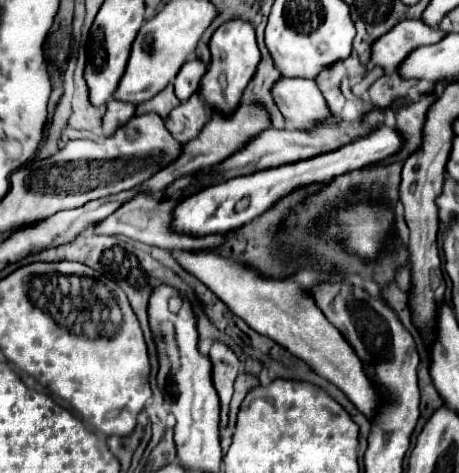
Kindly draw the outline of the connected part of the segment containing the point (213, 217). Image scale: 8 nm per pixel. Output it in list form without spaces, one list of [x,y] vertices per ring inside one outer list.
[[[382,125],[372,135],[352,141],[352,145],[344,145],[342,149],[336,149],[332,153],[324,153],[324,155],[318,155],[318,157],[312,157],[306,161],[298,161],[294,165],[282,165],[282,167],[258,171],[254,175],[236,177],[230,181],[212,185],[210,189],[202,189],[202,193],[194,193],[194,197],[186,197],[186,201],[180,201],[172,209],[170,229],[178,235],[192,235],[192,237],[206,237],[206,235],[214,235],[214,233],[234,231],[234,229],[250,223],[260,213],[264,213],[282,195],[296,189],[298,185],[328,181],[342,173],[366,167],[376,161],[384,161],[384,159],[396,155],[402,149],[402,145],[404,145],[402,133],[396,127]]]

